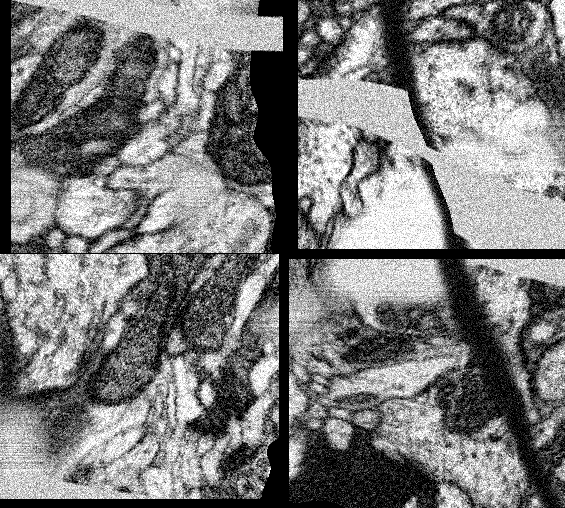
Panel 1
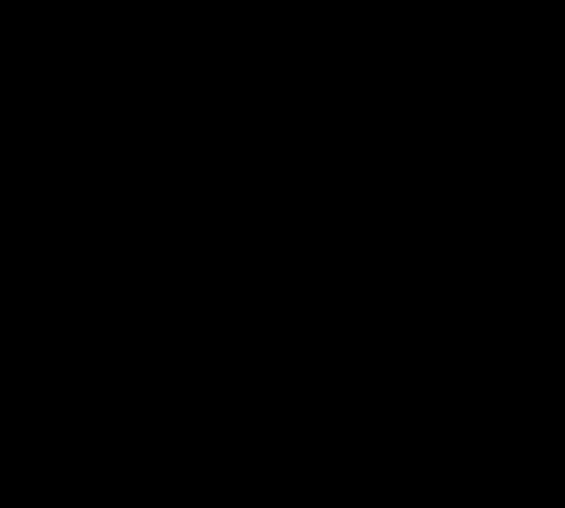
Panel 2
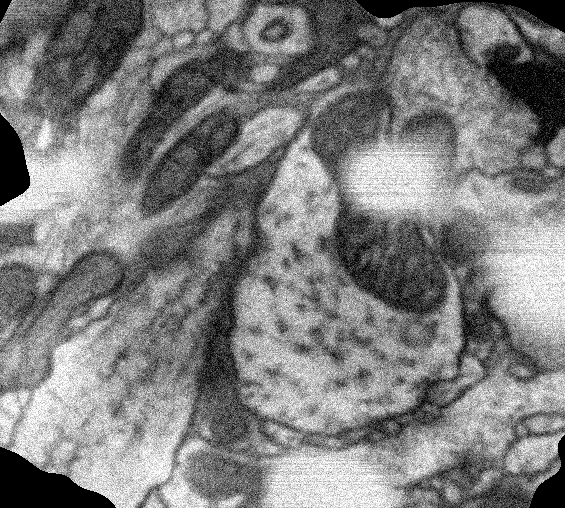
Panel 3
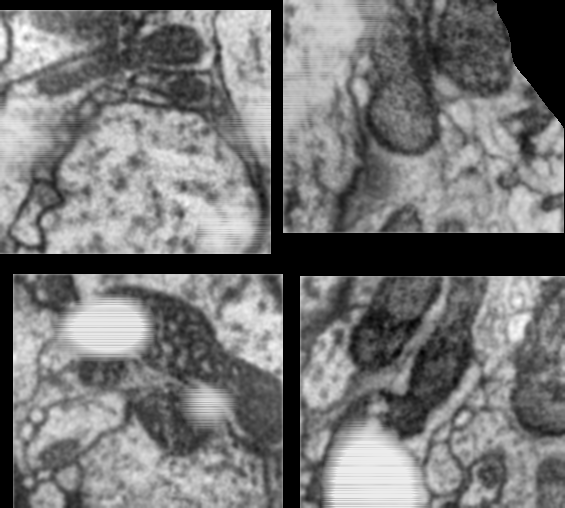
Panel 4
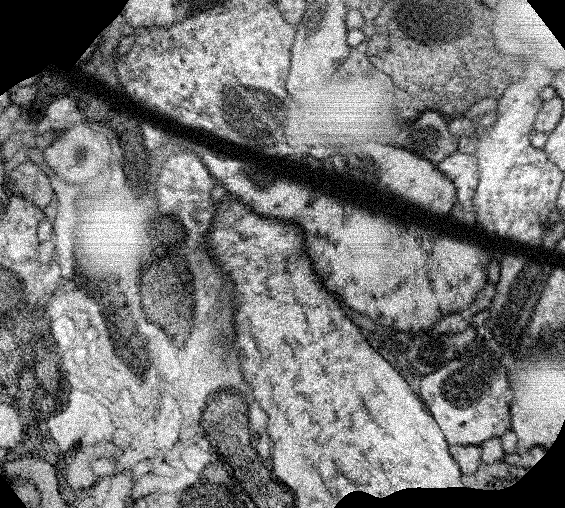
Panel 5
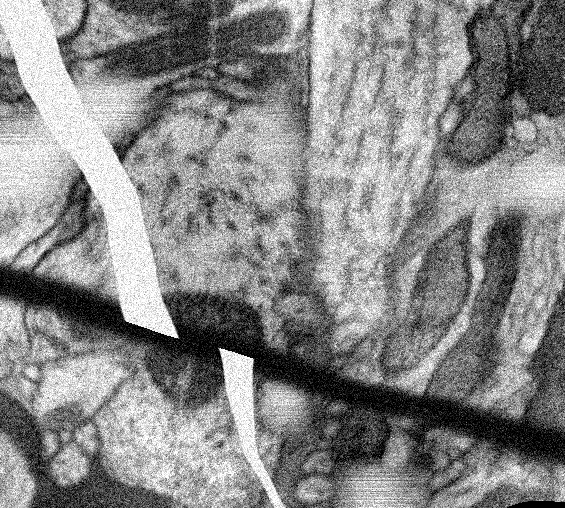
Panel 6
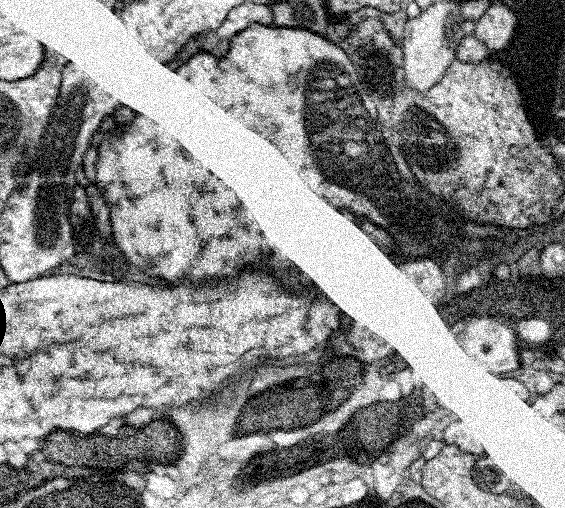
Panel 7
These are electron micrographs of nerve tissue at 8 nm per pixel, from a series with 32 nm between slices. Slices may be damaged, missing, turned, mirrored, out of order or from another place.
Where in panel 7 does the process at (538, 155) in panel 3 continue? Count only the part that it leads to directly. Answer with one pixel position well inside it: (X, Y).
(472, 49)

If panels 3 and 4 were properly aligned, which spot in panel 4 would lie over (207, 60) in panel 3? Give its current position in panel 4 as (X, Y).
(429, 411)

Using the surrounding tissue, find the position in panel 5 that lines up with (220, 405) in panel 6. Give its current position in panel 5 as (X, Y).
(213, 108)

